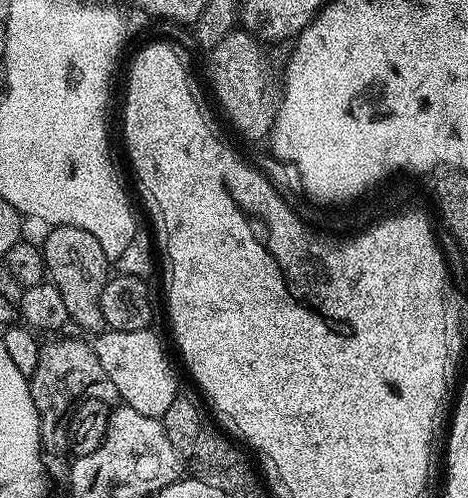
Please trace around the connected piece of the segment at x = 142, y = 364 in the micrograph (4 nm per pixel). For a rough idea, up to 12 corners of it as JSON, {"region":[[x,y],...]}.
{"region":[[101,331],[92,345],[125,407],[163,419],[180,391],[159,338]]}

